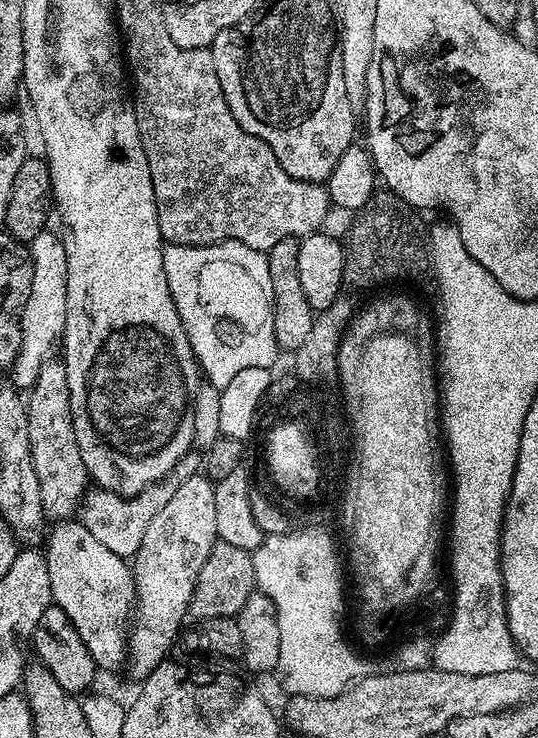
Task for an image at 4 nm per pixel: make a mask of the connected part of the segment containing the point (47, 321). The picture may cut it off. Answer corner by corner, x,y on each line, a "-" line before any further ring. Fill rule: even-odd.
51,230
37,234
30,242
32,253
32,281
30,282
30,298
26,298
26,306
20,319
20,349
16,351
16,359
10,365
11,383
20,390
30,390
38,378
38,370
42,370
42,362
53,355
52,347
59,345
66,326
66,306
64,305
64,241

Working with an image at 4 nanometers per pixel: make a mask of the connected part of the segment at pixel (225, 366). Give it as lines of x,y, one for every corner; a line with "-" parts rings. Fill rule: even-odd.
237,240
204,246
168,244
164,250
164,269
174,306
178,306
182,326
207,383
222,389
230,386
230,378
234,378
238,370
250,370
250,366
272,368
275,365
278,345
274,334
274,286
270,282
270,266
265,253

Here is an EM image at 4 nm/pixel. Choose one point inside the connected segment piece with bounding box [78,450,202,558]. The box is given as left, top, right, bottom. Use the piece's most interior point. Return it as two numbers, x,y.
118,522

